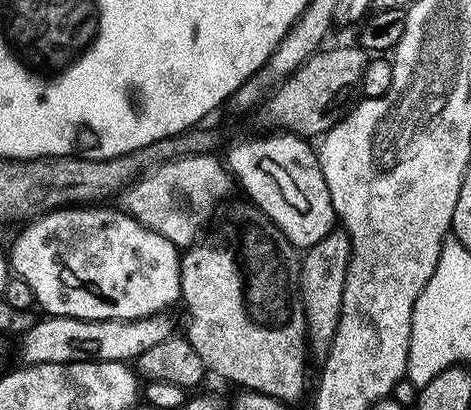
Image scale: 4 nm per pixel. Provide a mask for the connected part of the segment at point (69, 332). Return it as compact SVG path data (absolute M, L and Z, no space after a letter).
M165 315L152 317L134 317L127 321L103 319L102 321L84 321L74 317L42 316L37 325L20 338L21 353L26 362L35 365L63 363L64 361L124 361L132 362L143 351L163 343L163 339L174 336L175 329Z

